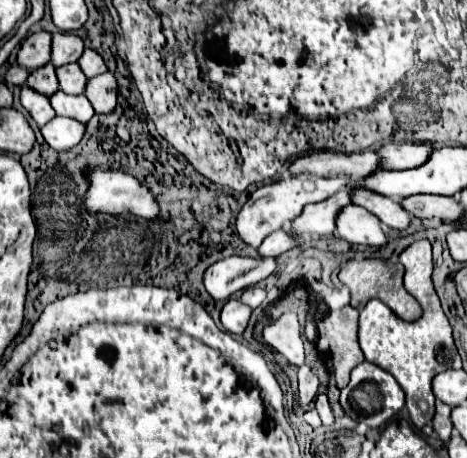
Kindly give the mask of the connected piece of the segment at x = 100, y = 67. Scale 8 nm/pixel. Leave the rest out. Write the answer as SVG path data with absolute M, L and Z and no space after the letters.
M85 49L85 53L79 59L79 65L81 65L83 73L87 75L87 79L91 79L91 77L101 75L101 73L107 71L107 65L105 65L103 57L97 51L93 51L93 49Z

